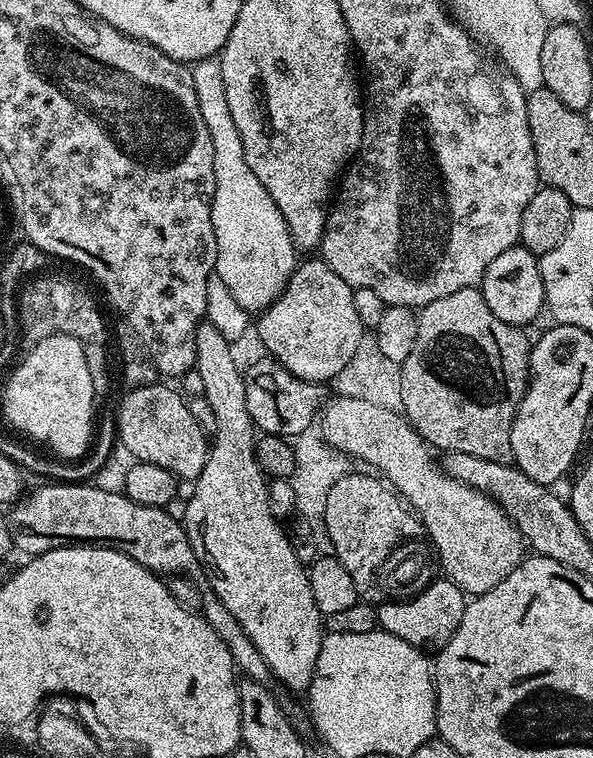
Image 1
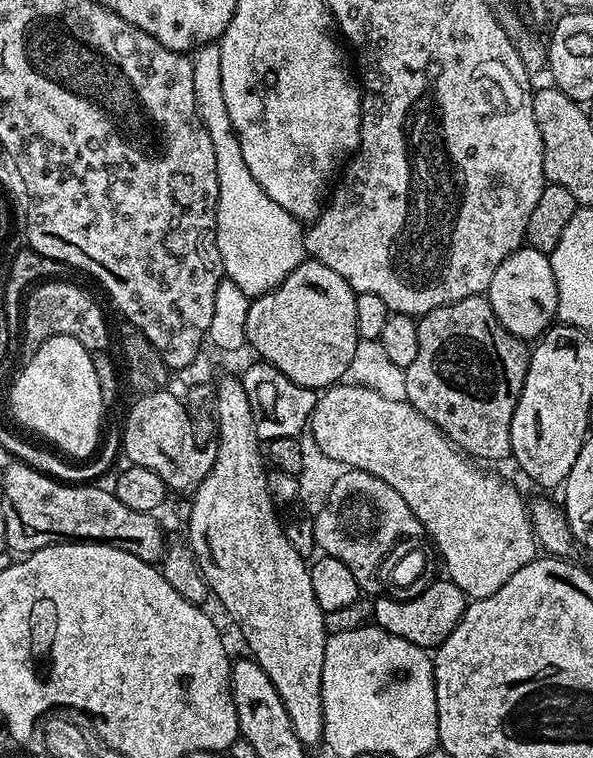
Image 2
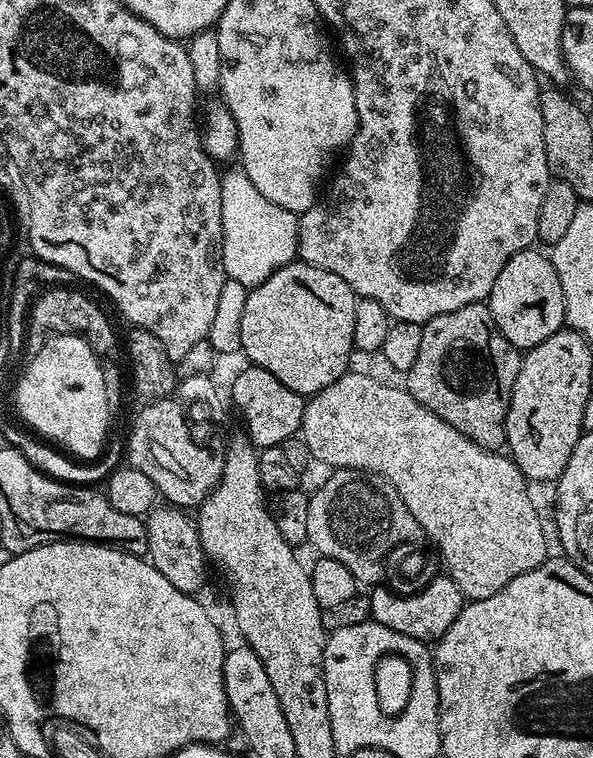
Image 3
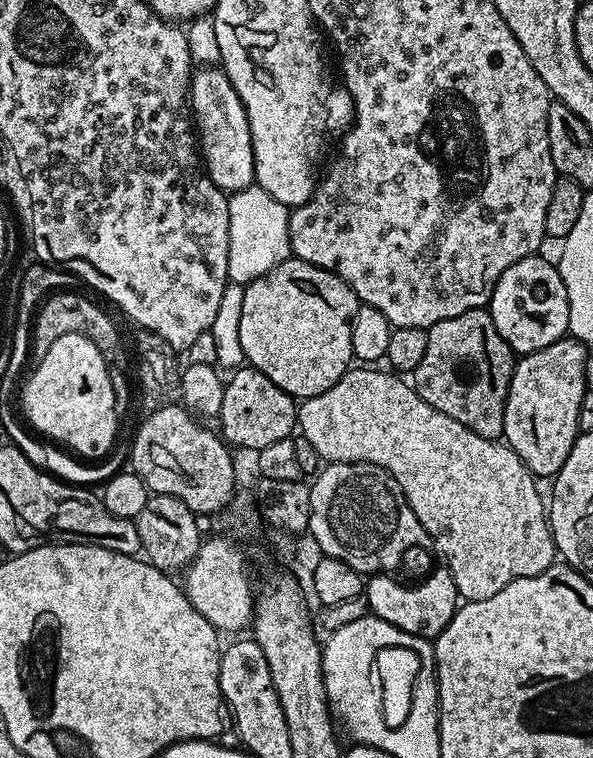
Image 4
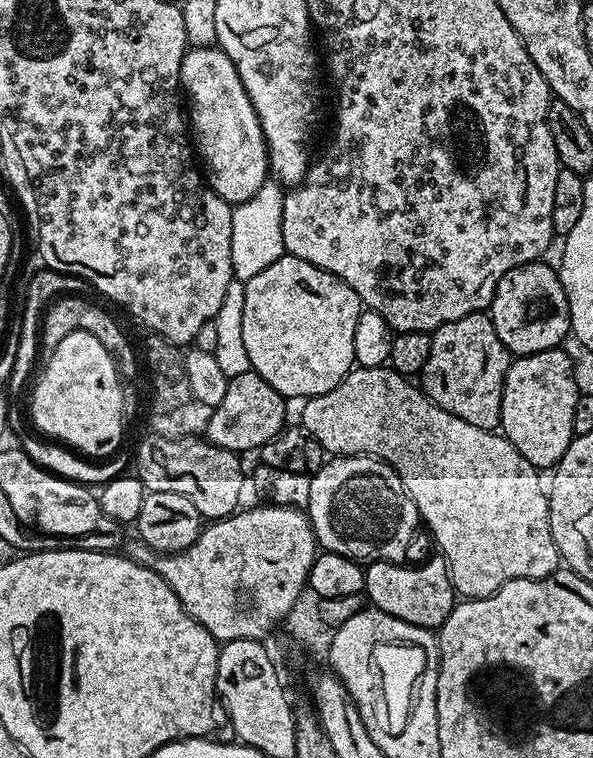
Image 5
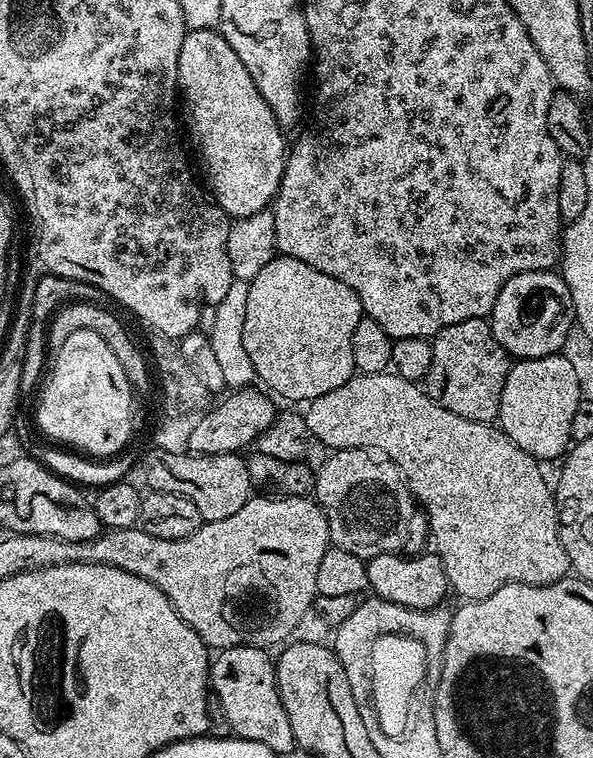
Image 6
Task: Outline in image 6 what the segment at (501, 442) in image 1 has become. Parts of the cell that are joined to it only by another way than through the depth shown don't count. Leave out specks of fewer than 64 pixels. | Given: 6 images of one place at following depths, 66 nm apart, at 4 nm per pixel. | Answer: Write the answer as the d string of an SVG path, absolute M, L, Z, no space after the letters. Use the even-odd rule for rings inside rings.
M484 318L454 322L431 337L431 341L434 359L430 361L430 374L426 378L428 397L450 410L450 414L458 414L458 418L492 424L500 414L510 357L498 338L494 338L491 323Z

